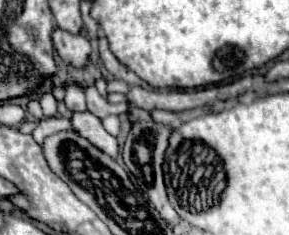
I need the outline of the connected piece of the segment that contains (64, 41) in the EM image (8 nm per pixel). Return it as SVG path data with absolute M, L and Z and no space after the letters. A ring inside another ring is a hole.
M59 27L53 29L53 47L59 53L59 57L73 67L83 67L91 53L89 39L85 39L79 33L71 35L69 31L63 31Z

